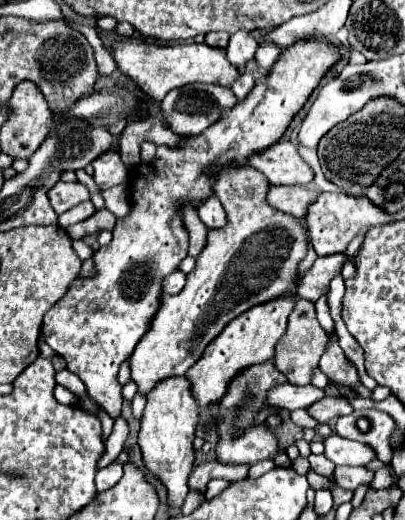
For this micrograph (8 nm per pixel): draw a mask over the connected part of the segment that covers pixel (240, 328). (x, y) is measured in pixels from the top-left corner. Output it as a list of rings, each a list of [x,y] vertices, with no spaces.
[[[285,294],[275,300],[253,306],[253,310],[239,314],[233,322],[229,322],[229,326],[225,326],[225,330],[207,346],[201,360],[193,364],[193,370],[187,370],[187,378],[191,378],[193,394],[201,406],[219,400],[225,394],[229,378],[233,378],[233,374],[237,374],[247,366],[273,358],[275,344],[287,330],[287,318],[293,312],[293,306],[295,306],[293,294]]]

